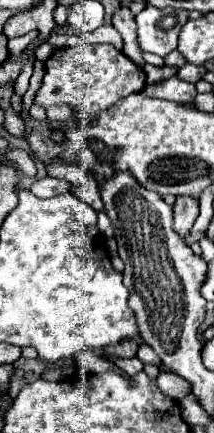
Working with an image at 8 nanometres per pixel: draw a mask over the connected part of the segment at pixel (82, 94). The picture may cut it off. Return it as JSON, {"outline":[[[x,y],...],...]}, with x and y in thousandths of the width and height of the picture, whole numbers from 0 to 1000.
{"outline":[[[393,99],[364,109],[262,113],[206,145],[206,164],[215,169],[196,178],[187,206],[159,224],[159,238],[196,252],[224,252],[243,242],[318,242],[336,256],[458,266],[551,229],[607,215],[645,215],[682,196],[673,164],[645,150],[607,145],[607,136],[589,136],[589,127],[570,127],[570,118],[514,99]]]}

